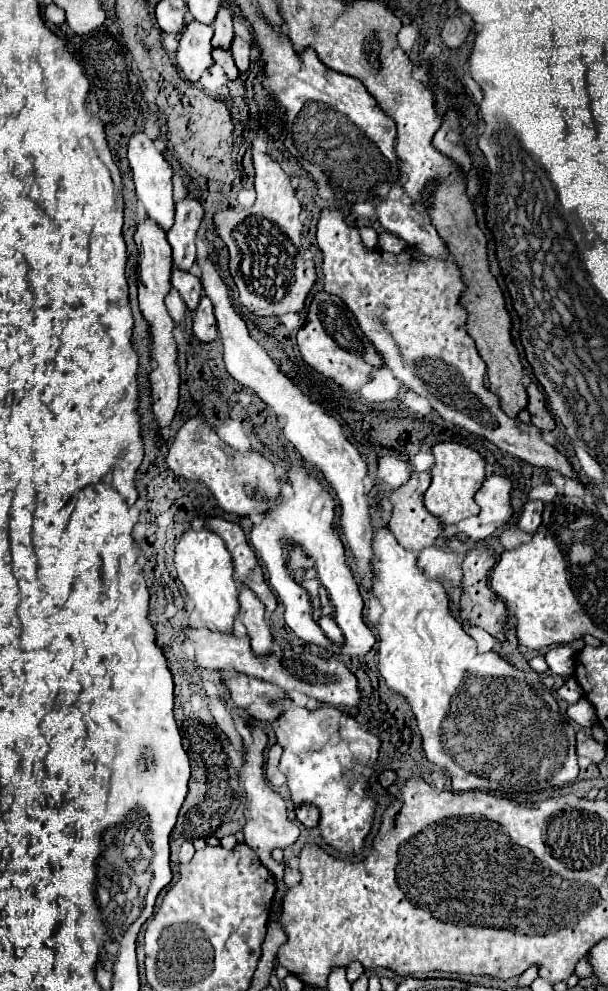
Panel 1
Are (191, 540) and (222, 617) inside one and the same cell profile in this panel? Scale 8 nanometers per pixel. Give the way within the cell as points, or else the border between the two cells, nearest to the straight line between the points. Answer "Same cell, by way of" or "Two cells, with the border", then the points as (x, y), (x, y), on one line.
Same cell, by way of (203, 571), (205, 590), (222, 614)

